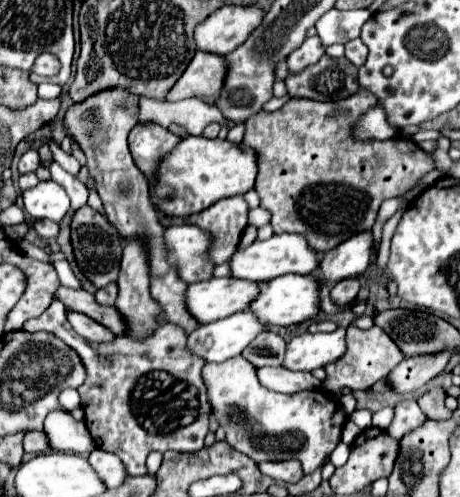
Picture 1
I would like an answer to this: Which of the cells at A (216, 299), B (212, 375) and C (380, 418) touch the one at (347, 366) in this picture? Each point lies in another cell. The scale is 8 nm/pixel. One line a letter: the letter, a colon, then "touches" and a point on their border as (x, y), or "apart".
A: apart
B: touches (329, 391)
C: apart

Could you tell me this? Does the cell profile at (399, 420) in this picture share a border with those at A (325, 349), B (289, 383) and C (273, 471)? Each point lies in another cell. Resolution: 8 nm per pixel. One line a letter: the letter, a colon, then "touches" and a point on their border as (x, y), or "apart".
A: apart
B: apart
C: apart

